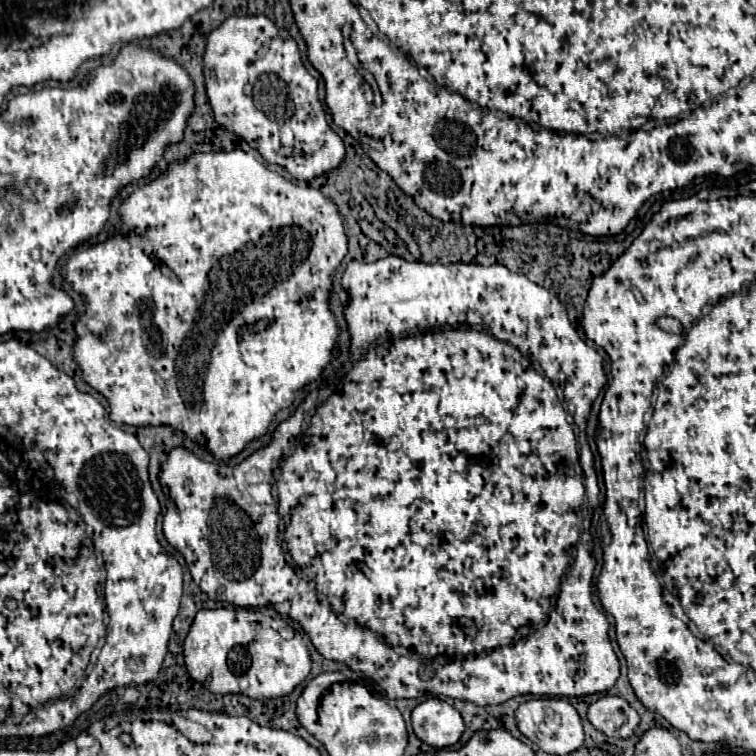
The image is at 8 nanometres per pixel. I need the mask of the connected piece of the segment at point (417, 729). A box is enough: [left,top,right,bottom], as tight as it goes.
[412,698,464,748]

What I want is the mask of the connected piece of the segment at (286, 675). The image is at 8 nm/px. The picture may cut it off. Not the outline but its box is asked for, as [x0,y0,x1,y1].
[184,608,310,700]

